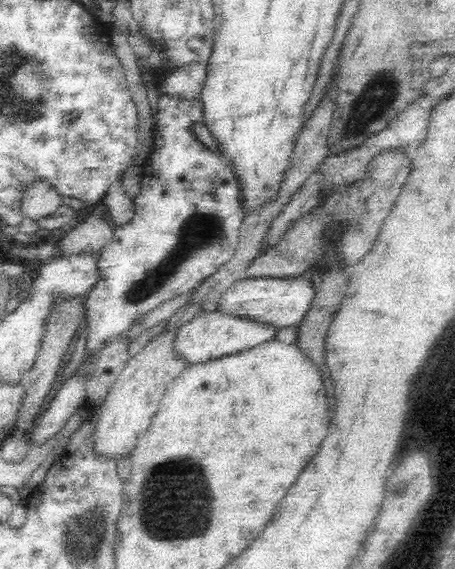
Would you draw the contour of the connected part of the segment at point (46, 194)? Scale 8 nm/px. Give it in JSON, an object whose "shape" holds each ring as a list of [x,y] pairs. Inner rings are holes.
{"shape":[[[33,180],[25,186],[21,196],[20,208],[24,216],[35,219],[39,216],[49,216],[62,204],[62,196],[57,189],[43,180]]]}

